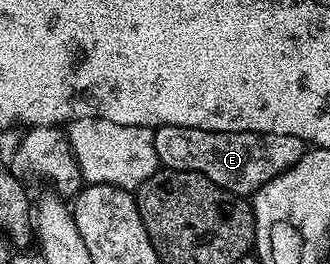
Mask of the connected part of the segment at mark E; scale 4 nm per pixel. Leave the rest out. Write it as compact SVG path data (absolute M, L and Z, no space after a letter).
M158 125L153 129L155 155L176 169L202 173L214 181L252 195L273 177L291 168L306 153L306 142L295 135L274 133L212 133L206 129Z

